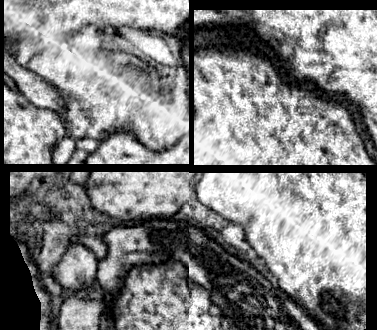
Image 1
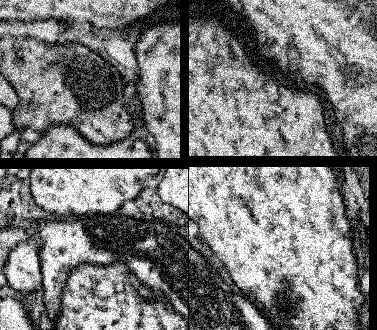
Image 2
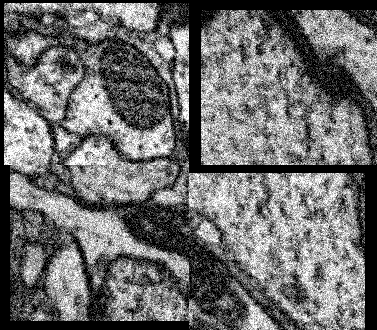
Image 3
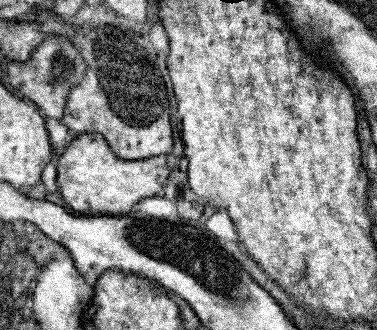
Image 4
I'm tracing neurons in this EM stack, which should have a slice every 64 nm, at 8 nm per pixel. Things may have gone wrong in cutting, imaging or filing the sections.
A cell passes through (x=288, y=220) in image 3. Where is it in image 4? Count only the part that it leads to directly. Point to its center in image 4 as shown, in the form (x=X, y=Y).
(x=269, y=134)

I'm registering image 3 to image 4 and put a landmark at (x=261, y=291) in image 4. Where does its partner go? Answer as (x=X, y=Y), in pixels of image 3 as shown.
(x=249, y=299)

